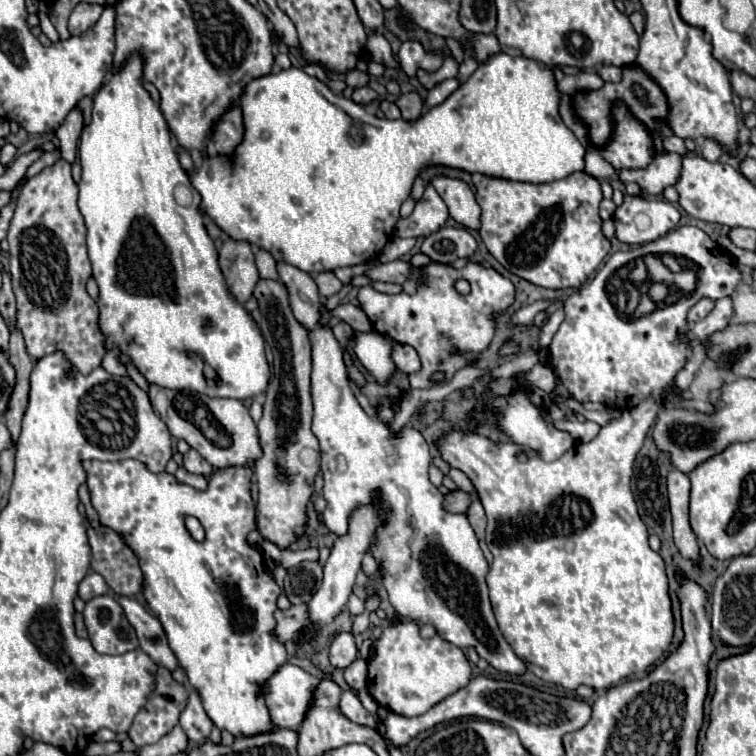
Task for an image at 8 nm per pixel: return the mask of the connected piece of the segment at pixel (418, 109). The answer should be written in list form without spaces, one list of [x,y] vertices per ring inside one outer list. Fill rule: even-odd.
[[[408,92],[408,94],[402,94],[398,100],[396,100],[400,112],[402,112],[402,118],[412,122],[412,120],[418,120],[424,112],[424,100],[420,98],[418,92]]]

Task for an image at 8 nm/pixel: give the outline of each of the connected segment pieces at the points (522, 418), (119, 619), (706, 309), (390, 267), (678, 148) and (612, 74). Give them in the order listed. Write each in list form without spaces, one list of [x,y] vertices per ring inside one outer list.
[[[516,390],[508,398],[496,398],[492,400],[492,404],[498,408],[498,416],[500,416],[498,426],[504,430],[504,434],[508,434],[518,446],[530,446],[538,450],[544,460],[556,460],[574,446],[574,440],[570,438],[568,432],[560,432],[552,424],[542,420],[540,410],[526,398],[526,394],[522,394],[522,390]]]
[[[104,594],[86,602],[84,624],[92,646],[100,654],[126,654],[138,648],[134,628],[128,624],[112,594]]]
[[[708,298],[700,300],[700,302],[688,312],[688,322],[698,322],[698,320],[706,318],[706,316],[712,312],[712,308],[714,308],[714,300],[708,300]]]
[[[394,260],[388,264],[378,264],[368,268],[364,274],[374,282],[374,280],[382,280],[382,282],[396,282],[396,284],[404,284],[404,280],[410,276],[410,264],[402,262],[402,260]]]
[[[662,136],[662,146],[666,152],[676,152],[676,154],[684,154],[686,152],[686,146],[682,142],[682,138],[678,136]]]
[[[600,66],[598,74],[604,82],[620,82],[622,80],[622,68],[618,68],[618,66]]]

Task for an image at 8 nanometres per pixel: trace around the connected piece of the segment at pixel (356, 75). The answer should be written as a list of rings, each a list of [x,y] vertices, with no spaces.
[[[350,70],[346,74],[346,84],[350,88],[360,88],[360,86],[366,86],[368,84],[368,74],[366,72],[360,72],[360,70]]]

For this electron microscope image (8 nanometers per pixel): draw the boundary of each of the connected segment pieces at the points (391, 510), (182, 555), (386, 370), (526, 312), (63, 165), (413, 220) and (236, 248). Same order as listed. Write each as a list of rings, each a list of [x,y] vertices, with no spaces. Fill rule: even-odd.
[[[278,262],[276,264],[280,282],[286,286],[288,296],[290,296],[290,308],[296,316],[296,320],[308,330],[308,338],[310,338],[310,346],[312,346],[312,400],[314,400],[314,422],[312,422],[312,432],[320,442],[320,450],[322,450],[322,474],[324,474],[324,498],[326,498],[326,510],[322,514],[322,522],[334,532],[334,534],[344,534],[346,526],[348,526],[348,514],[360,506],[360,504],[368,504],[372,500],[374,494],[380,494],[384,498],[384,506],[386,512],[384,516],[388,516],[390,522],[394,520],[410,520],[410,526],[414,528],[414,538],[410,542],[410,552],[412,558],[406,566],[394,568],[388,566],[386,562],[392,564],[390,556],[382,556],[380,554],[380,530],[376,530],[374,538],[372,538],[372,554],[374,558],[380,562],[382,558],[382,584],[388,590],[390,602],[396,608],[396,612],[400,616],[412,618],[420,624],[434,624],[436,632],[460,646],[460,648],[476,648],[478,656],[484,658],[490,666],[494,666],[500,672],[506,674],[524,674],[526,672],[526,664],[514,654],[512,646],[504,640],[496,618],[492,614],[490,608],[490,600],[488,600],[488,586],[486,586],[486,574],[488,574],[488,562],[480,550],[478,538],[474,534],[474,528],[470,526],[468,518],[464,514],[450,514],[442,508],[442,494],[438,492],[438,488],[428,480],[428,466],[432,462],[430,452],[428,452],[428,444],[424,440],[424,436],[412,428],[412,426],[404,426],[400,436],[392,436],[388,432],[388,426],[380,420],[372,420],[370,416],[366,416],[366,412],[362,410],[362,406],[358,404],[350,384],[348,384],[348,370],[344,364],[344,352],[342,346],[338,344],[338,340],[334,338],[332,330],[328,326],[324,326],[320,322],[322,318],[322,296],[318,292],[318,286],[314,282],[314,278],[290,264]],[[338,456],[342,456],[346,460],[346,468],[340,472],[336,468],[336,460]]]
[[[90,460],[90,462],[84,462],[84,468],[88,472],[88,488],[90,488],[90,496],[92,496],[92,506],[94,510],[98,512],[98,518],[100,518],[100,524],[104,526],[110,526],[112,530],[116,530],[118,534],[122,534],[122,538],[126,538],[126,544],[128,546],[134,546],[134,552],[138,554],[138,560],[142,562],[142,572],[146,574],[146,602],[150,606],[150,610],[156,614],[156,618],[162,622],[164,630],[166,630],[166,636],[168,636],[168,642],[170,642],[170,648],[172,652],[176,654],[180,666],[186,670],[186,676],[188,680],[192,682],[192,686],[198,690],[198,694],[202,696],[202,704],[204,704],[204,710],[206,714],[210,716],[210,720],[220,728],[220,730],[228,730],[234,738],[240,738],[240,736],[256,736],[256,734],[268,734],[272,730],[276,730],[276,726],[272,724],[270,720],[270,710],[266,706],[266,700],[264,700],[264,684],[266,680],[284,664],[288,664],[288,652],[286,652],[286,646],[276,642],[274,636],[272,636],[272,630],[274,630],[274,610],[276,610],[276,598],[280,594],[280,588],[278,584],[274,582],[274,578],[266,572],[266,566],[264,566],[264,558],[262,558],[262,552],[258,548],[252,548],[248,542],[246,542],[246,536],[248,532],[252,532],[256,528],[256,522],[254,522],[254,502],[250,498],[250,478],[252,478],[252,470],[250,468],[234,468],[234,470],[216,470],[210,480],[208,480],[208,488],[204,492],[198,492],[194,490],[192,486],[186,486],[186,484],[180,484],[176,482],[176,478],[168,472],[160,472],[160,474],[154,474],[150,470],[146,470],[146,466],[142,466],[142,462],[138,460],[118,460],[118,462],[100,462],[100,460]],[[186,516],[196,516],[200,520],[200,524],[204,524],[204,530],[206,530],[206,540],[204,542],[196,542],[190,532],[186,530],[184,526],[184,518]]]
[[[370,330],[360,332],[354,338],[354,354],[358,362],[376,378],[380,386],[388,386],[396,374],[396,364],[392,360],[392,344],[386,336]]]
[[[540,300],[540,302],[534,302],[532,306],[520,308],[518,312],[514,312],[512,322],[514,322],[514,324],[530,324],[538,312],[542,312],[542,310],[550,308],[552,304],[554,304],[554,300]]]
[[[58,160],[54,166],[48,166],[34,178],[30,178],[18,196],[16,210],[8,228],[8,254],[12,288],[18,304],[18,330],[24,336],[28,356],[40,360],[52,352],[62,352],[64,358],[80,374],[90,374],[94,368],[100,366],[100,360],[104,358],[106,350],[102,332],[98,330],[96,302],[86,292],[86,280],[92,276],[92,270],[86,254],[84,222],[76,206],[76,196],[78,186],[72,180],[70,164],[66,160]]]
[[[428,184],[424,196],[416,202],[414,212],[408,218],[400,218],[396,224],[394,235],[400,238],[424,238],[438,228],[442,228],[448,220],[448,208],[438,192]]]
[[[232,238],[224,240],[220,248],[220,268],[224,272],[230,292],[244,304],[252,296],[254,286],[260,280],[250,244]]]

